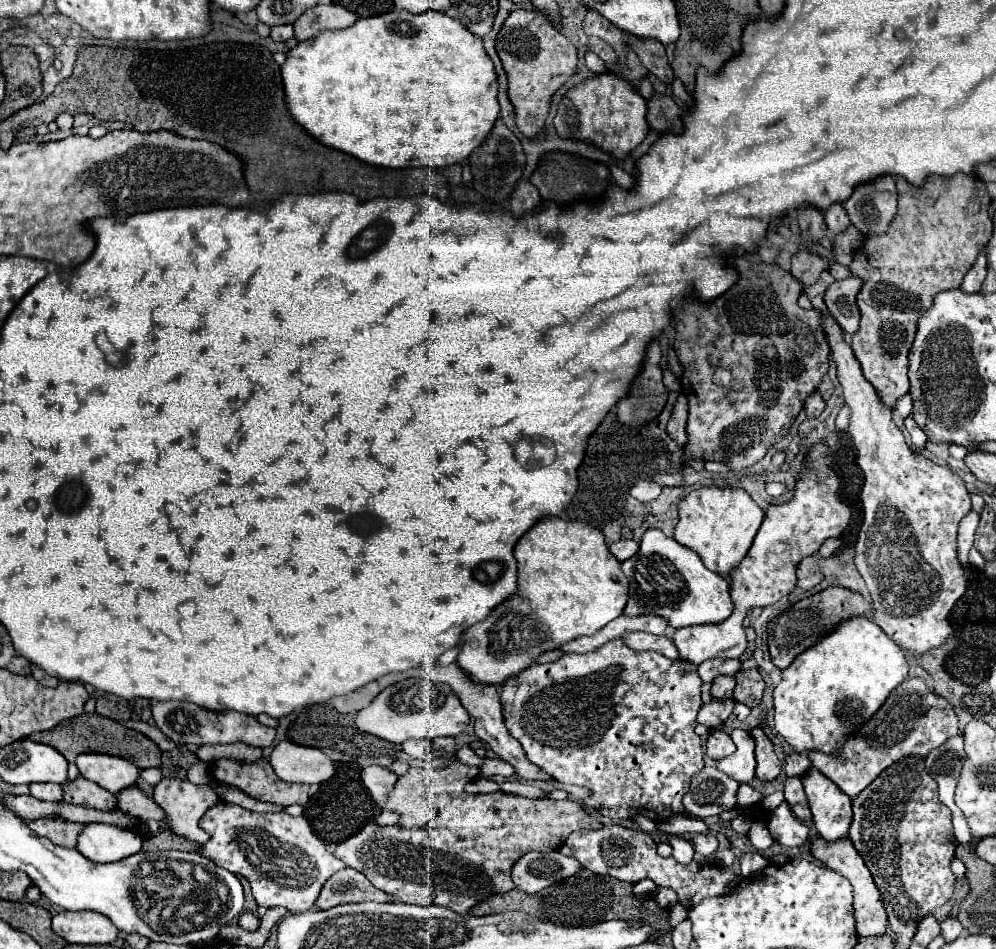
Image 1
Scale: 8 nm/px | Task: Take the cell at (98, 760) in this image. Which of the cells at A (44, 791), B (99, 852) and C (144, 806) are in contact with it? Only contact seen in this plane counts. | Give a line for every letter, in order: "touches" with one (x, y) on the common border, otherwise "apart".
A: apart
B: apart
C: touches (125, 788)

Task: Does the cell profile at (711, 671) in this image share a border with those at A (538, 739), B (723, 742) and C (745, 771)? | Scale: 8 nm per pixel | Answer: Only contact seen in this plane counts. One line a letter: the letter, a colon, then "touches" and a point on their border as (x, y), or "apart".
A: touches (698, 674)
B: apart
C: apart

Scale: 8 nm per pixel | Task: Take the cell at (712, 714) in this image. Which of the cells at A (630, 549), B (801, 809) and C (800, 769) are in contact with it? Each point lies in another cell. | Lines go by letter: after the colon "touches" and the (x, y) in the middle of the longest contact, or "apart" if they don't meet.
A: apart
B: apart
C: apart

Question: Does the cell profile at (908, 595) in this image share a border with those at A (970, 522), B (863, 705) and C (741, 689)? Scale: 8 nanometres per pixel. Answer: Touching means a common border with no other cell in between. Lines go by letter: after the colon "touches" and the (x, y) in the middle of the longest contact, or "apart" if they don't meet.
A: touches (956, 540)
B: touches (890, 637)
C: apart

